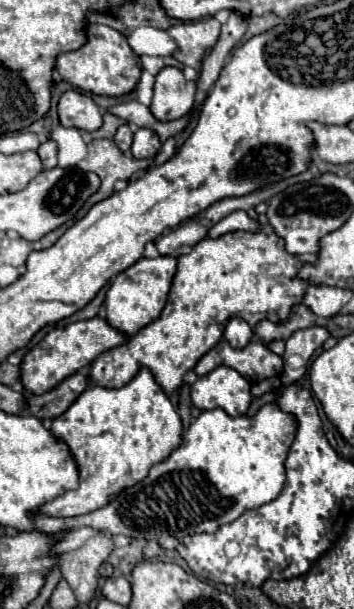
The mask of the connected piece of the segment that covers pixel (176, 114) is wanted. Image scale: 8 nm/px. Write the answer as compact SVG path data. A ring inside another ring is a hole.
M163 68L157 74L153 100L151 100L151 114L157 120L179 120L193 110L195 102L195 82L187 82L183 72L177 68Z

